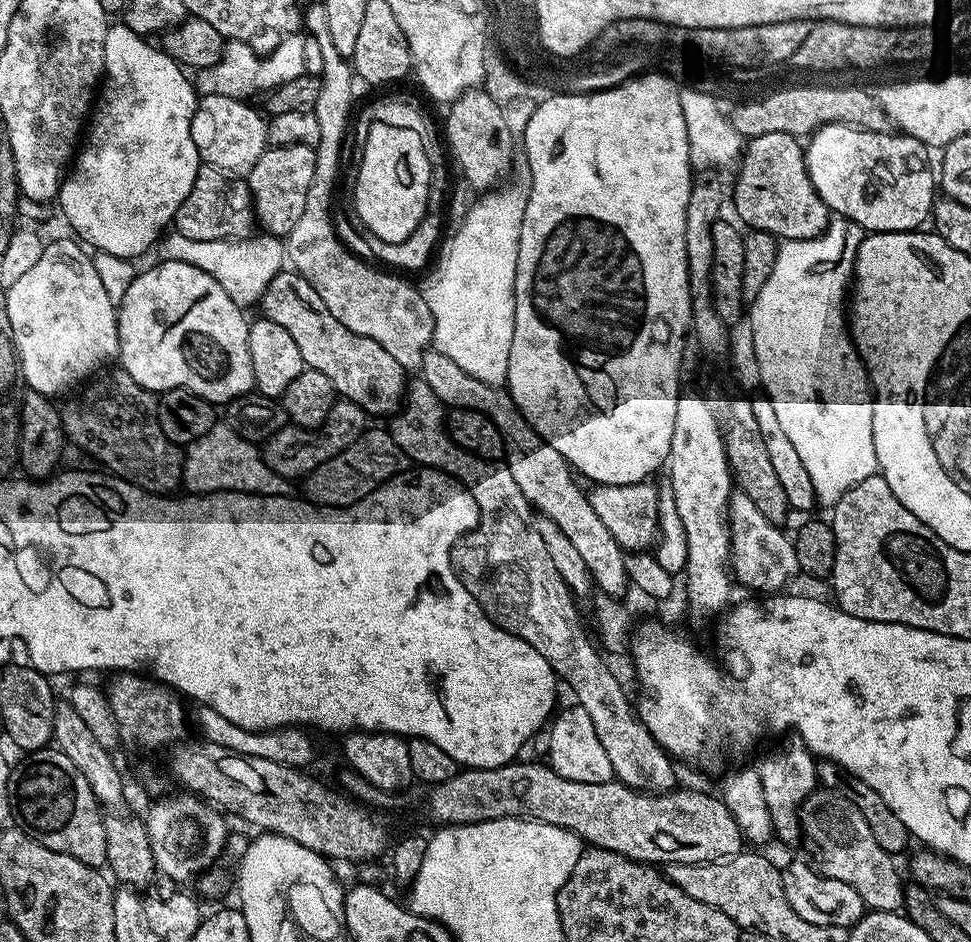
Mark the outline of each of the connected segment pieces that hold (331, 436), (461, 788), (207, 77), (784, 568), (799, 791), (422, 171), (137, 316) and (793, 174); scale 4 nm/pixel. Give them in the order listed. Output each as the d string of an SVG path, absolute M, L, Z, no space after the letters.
M343 398L337 399L322 430L289 426L263 441L264 463L282 477L303 478L322 466L322 462L334 458L339 452L346 450L346 446L354 443L366 430L364 420L366 421L366 413L357 404Z
M513 762L503 764L497 768L464 768L457 771L454 778L450 778L450 782L442 782L435 785L431 789L432 792L428 796L428 812L437 820L437 825L451 826L454 824L481 824L487 820L497 820L498 818L510 818L511 816L519 816L522 820L537 820L538 822L546 822L550 826L562 826L566 830L570 830L574 835L579 836L585 845L593 848L605 848L611 852L622 854L631 860L639 860L645 864L653 866L667 866L669 864L720 864L724 860L733 860L735 856L739 856L745 851L746 841L743 834L740 833L738 822L719 795L711 796L708 792L695 792L692 788L681 787L679 790L671 792L657 792L649 794L646 792L637 792L634 788L627 788L625 784L613 778L607 780L605 784L595 784L594 782L570 782L566 778L562 778L547 763L541 764L520 764L521 762Z
M287 36L273 52L261 54L246 46L246 42L230 40L225 43L222 58L214 66L201 68L195 73L194 87L200 96L234 96L252 98L255 92L267 94L272 89L294 78L305 75L306 42L304 36Z
M733 491L728 501L728 530L732 534L732 554L730 557L730 572L737 585L745 584L756 592L776 594L798 576L800 567L796 557L796 545L791 539L784 537L784 532L773 521L767 520L750 502L745 492Z
M792 734L788 738L789 740L781 746L780 752L768 752L761 758L758 771L762 782L762 794L770 810L775 839L780 839L784 844L796 844L802 840L800 806L818 787L817 761L799 736Z
M384 104L376 113L371 113L366 146L362 154L362 166L354 189L356 217L365 224L375 239L391 244L401 244L409 238L414 228L428 214L427 196L434 192L431 182L431 164L426 156L423 138L426 135L424 120L416 108L408 104Z
M161 259L159 263L153 268L146 269L145 272L144 269L137 271L134 282L130 282L130 290L126 290L126 298L122 298L122 302L118 305L116 321L118 322L118 346L120 347L119 367L130 378L134 378L138 386L157 394L169 392L172 388L185 388L217 406L227 406L236 397L249 395L254 388L254 370L250 366L249 321L244 320L245 313L234 302L230 302L230 294L226 294L226 290L222 290L222 286L218 286L218 282L214 282L214 278L206 274L206 270L198 270L198 266L190 266L190 262L181 260Z
M785 132L751 137L736 170L730 204L736 207L741 225L749 224L749 229L769 232L781 241L814 238L828 229L830 209L822 202L818 190L814 190L814 182L810 182L806 148L797 137Z

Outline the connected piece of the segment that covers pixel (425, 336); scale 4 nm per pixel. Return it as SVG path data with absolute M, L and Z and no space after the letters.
M327 42L322 43L319 78L320 93L314 109L318 118L314 182L310 182L310 194L306 194L302 218L298 218L294 230L290 230L286 238L287 263L299 276L306 278L314 290L318 290L318 298L326 302L326 310L330 310L346 330L354 330L354 334L362 334L362 338L374 338L374 342L378 342L378 346L382 346L382 350L391 354L404 369L419 369L425 352L433 347L434 334L434 318L430 306L426 306L423 291L399 280L391 271L381 270L348 251L336 237L336 227L332 224L342 138L354 115L352 95L356 88L352 85L354 69L349 57L338 54L338 49Z

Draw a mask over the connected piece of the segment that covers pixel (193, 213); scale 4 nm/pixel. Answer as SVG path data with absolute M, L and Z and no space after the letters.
M201 163L194 186L190 186L190 194L186 194L186 202L182 202L176 211L175 231L195 240L242 240L251 237L252 228L256 227L256 212L252 208L252 195L247 183Z

